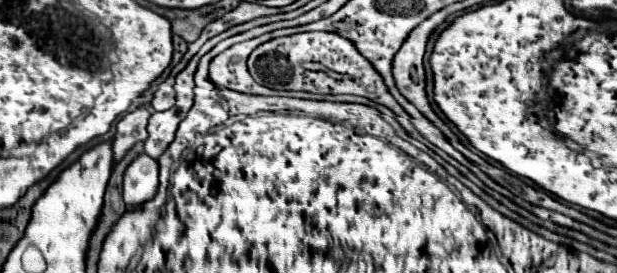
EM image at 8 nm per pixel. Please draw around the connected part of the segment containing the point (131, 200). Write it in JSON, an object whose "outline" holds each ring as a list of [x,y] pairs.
{"outline":[[[139,154],[127,166],[125,180],[123,180],[123,198],[129,210],[155,196],[157,186],[159,186],[157,176],[159,176],[159,164],[151,156]]]}

